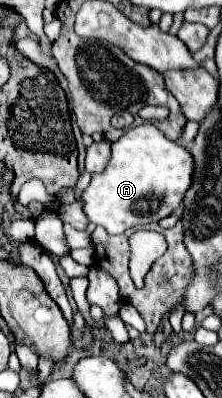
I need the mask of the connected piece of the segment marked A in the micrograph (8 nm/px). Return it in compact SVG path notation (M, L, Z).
M152 123L128 129L112 143L112 155L104 171L94 173L82 193L84 213L90 223L104 227L110 235L148 225L168 217L192 183L192 155L188 149L166 139Z

